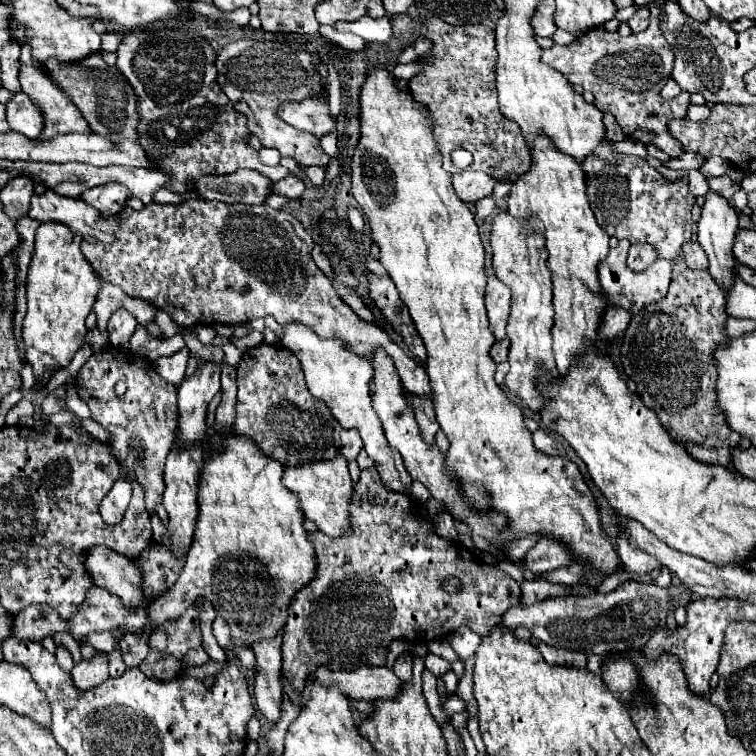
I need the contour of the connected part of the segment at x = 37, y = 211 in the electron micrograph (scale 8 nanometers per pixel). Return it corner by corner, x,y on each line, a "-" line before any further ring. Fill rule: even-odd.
45,191
43,195
31,197
29,217
41,223
63,223
73,233
81,235
81,253
105,281
119,285
131,297
141,297
167,311
183,327
215,323
243,325
267,315
275,317
279,325
303,323
311,327
321,339
341,339
349,347
349,351
363,357
365,361
371,361
373,353
381,347
393,359
399,381
407,391
415,395
431,393
425,369
419,367
417,361
409,357
397,343
393,343
385,331
363,321
337,295
331,281
311,259
311,249
315,245
313,237
307,233
301,221
289,215
285,209
273,209
269,205
229,205
221,201
185,199
181,203
167,205
151,203
141,211
127,207
117,219
105,219
81,199
61,197
57,193

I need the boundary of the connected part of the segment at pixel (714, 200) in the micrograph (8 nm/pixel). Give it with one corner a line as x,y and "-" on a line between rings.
709,193
705,199
705,205
701,209
701,221
697,223
699,231
697,231
697,239
703,247
703,251
707,253
709,259
709,273
713,277
713,281
723,289
725,295
729,295
729,291
733,289
733,281
735,281
735,255
733,255
733,243
735,243
735,235
737,235
737,213
731,207
731,203
723,197
719,197
717,193

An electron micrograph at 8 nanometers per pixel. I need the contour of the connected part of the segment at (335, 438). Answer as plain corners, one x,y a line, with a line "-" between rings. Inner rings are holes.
265,343
247,349
237,365
237,417
233,433
251,439
267,457
279,461
283,467
303,465
305,461
325,461
337,455
351,461
357,459
361,451
361,437
357,437
357,433
345,433
343,429
339,433
339,423
329,417
325,403
309,393
297,357
285,347

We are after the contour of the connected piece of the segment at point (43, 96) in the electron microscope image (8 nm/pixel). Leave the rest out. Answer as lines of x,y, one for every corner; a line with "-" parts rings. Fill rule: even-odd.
25,43
21,45
21,55
19,55
19,83
21,83
21,91
27,93
29,97
33,97
37,101
37,105
41,105
41,111
45,117
45,129
43,129
45,137
51,137
55,133
89,133
89,125
83,119
81,111
51,79
51,75
45,71
45,65
31,57
29,45
25,45

